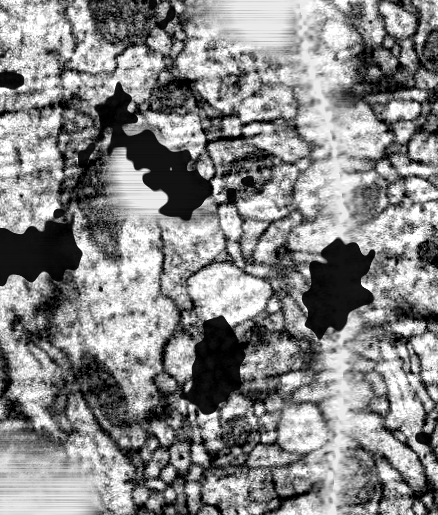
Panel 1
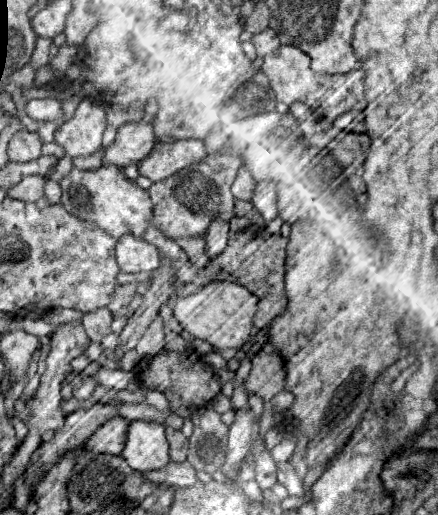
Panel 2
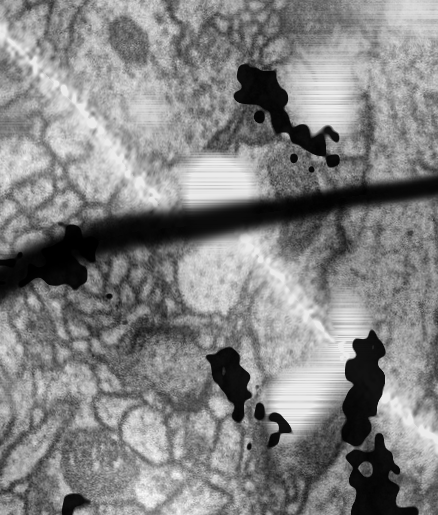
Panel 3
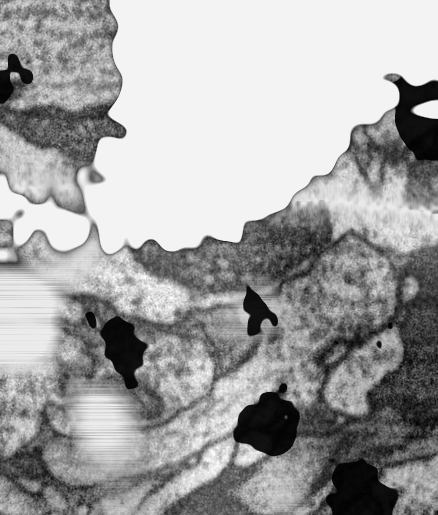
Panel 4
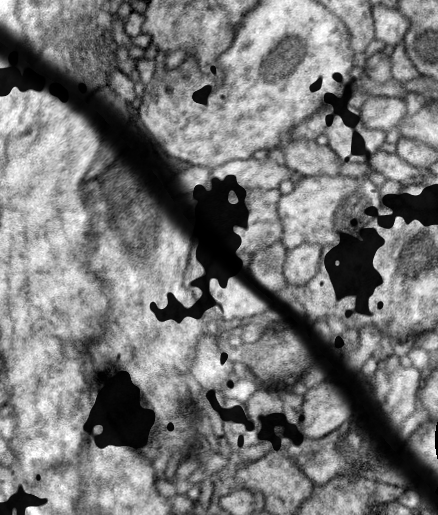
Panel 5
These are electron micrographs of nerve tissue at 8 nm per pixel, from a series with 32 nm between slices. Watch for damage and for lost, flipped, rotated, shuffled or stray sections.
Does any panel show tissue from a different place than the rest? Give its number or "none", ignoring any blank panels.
4

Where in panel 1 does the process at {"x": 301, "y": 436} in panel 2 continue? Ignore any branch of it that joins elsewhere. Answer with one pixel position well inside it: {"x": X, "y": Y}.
{"x": 146, "y": 451}

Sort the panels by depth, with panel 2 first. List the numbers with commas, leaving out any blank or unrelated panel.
2, 1, 5, 3

